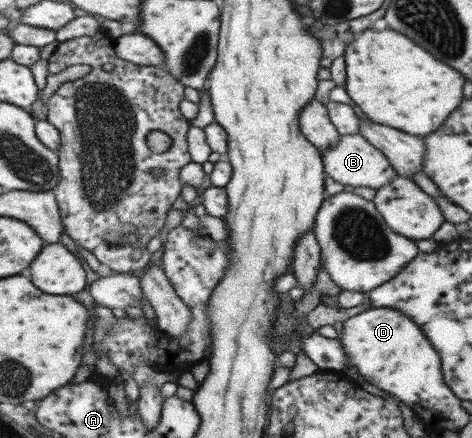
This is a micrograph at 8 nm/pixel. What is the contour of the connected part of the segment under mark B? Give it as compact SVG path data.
M360 133L340 135L340 142L336 148L320 153L323 157L325 175L344 186L372 187L377 190L399 176L394 167L390 166L389 160Z

